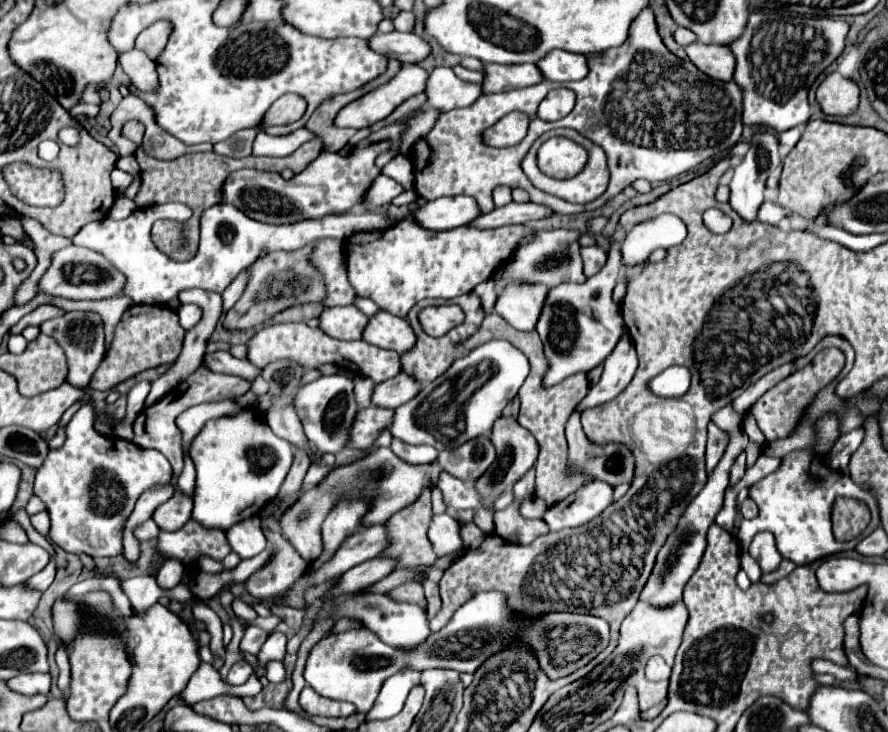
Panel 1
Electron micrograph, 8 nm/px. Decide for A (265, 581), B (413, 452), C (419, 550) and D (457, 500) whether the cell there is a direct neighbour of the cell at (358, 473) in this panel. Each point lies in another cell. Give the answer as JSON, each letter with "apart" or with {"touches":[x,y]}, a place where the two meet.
{"A":{"touches":[291,544]},"B":{"touches":[405,461]},"C":{"touches":[407,505]},"D":{"touches":[438,478]}}

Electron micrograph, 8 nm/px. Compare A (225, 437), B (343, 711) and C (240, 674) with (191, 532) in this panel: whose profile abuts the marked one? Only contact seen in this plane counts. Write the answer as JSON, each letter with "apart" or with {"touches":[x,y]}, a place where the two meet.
{"A":{"touches":[208,526]},"B":"apart","C":"apart"}

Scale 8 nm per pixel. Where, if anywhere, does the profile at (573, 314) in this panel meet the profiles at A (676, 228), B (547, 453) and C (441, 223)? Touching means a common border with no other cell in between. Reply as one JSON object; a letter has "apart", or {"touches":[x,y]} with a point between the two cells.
{"A":{"touches":[621,258]},"B":{"touches":[548,365]},"C":"apart"}

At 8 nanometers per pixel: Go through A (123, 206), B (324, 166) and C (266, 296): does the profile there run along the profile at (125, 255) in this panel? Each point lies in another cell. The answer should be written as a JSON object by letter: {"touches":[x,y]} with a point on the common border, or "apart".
{"A":{"touches":[121,219]},"B":{"touches":[285,224]},"C":{"touches":[280,250]}}

